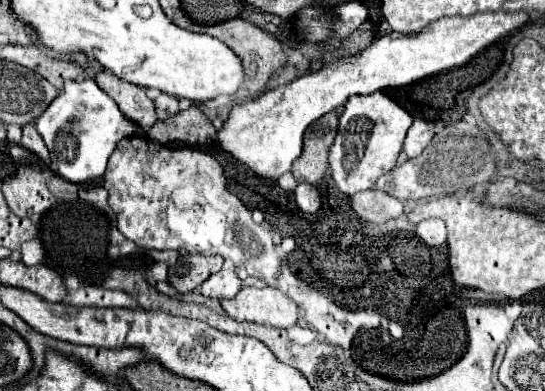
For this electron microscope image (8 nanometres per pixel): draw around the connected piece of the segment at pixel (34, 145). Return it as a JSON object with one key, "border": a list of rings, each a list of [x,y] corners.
{"border":[[[30,123],[30,125],[24,125],[24,133],[22,133],[22,147],[24,149],[28,149],[28,151],[32,151],[32,153],[36,153],[46,165],[50,163],[50,155],[48,155],[48,149],[46,149],[46,145],[44,145],[44,141],[42,141],[42,137],[36,133],[36,127]]]}

